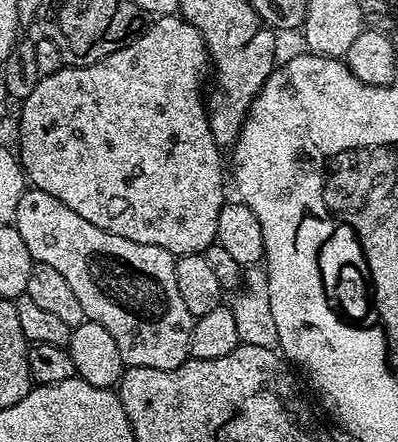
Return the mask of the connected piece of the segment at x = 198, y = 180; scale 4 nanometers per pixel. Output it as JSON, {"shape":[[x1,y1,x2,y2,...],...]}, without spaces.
{"shape":[[159,16,154,19,155,22,147,31,144,32,140,38,132,37,126,44,120,46,117,52,113,52,109,56,105,56,99,62,94,62,91,66,72,66,70,64,64,65,63,69,53,72,52,74,45,74,40,77,37,88,33,88,33,92,29,92,27,98,22,99,21,106,23,111,19,114,19,126,23,129,23,139,19,142,18,153,21,155,22,168,26,173,26,181,32,187,41,192,45,192,49,196,53,196,57,200,61,200,61,204,65,204,65,208,73,208,73,212,77,212,77,216,82,216,83,219,89,220,89,224,93,224,97,228,101,228,110,234,117,236,125,236,125,240,133,240,137,244,153,244,157,248,165,248,173,255,181,254,201,254,208,248,207,245,216,241,215,233,217,232,217,220,221,216,221,208,225,204,225,197,223,198,223,162,219,159,221,147,216,142,213,132,211,131,211,120,209,117,208,107,205,105,205,98,203,102,203,94,199,91,199,73,203,69,208,69,209,55,207,52,207,45,201,36,201,32,197,32,197,28,193,28,187,22,183,21,179,16]]}

